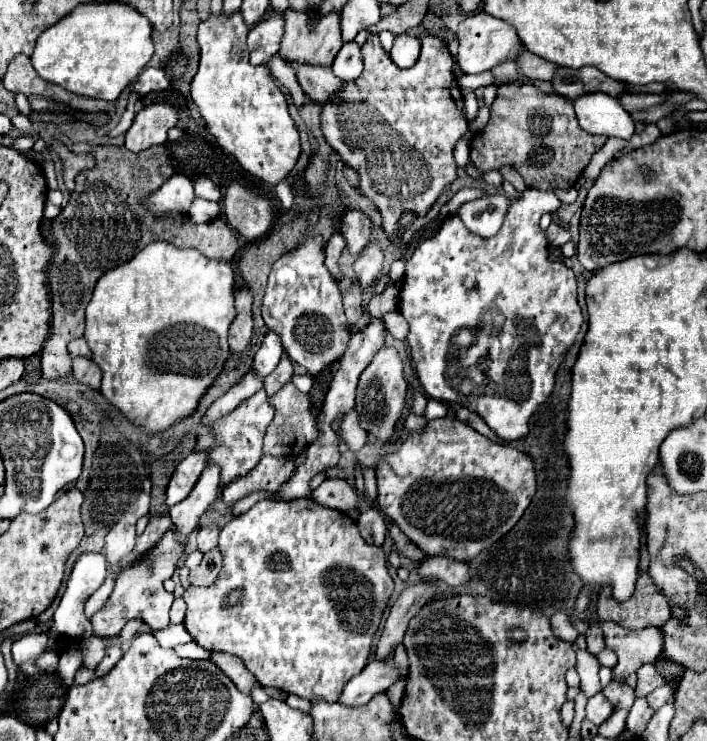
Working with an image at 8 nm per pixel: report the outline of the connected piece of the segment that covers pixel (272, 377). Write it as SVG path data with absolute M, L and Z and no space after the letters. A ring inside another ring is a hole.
M286 353L282 355L278 367L264 379L264 387L266 387L266 393L268 397L272 397L284 383L288 383L294 375L294 367L292 367L292 361L290 357L286 357Z

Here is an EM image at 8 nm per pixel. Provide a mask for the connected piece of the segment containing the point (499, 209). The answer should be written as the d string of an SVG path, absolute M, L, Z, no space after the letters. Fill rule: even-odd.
M488 195L460 205L456 215L472 233L480 237L492 237L502 225L502 219L508 211L508 203L510 201L504 195Z

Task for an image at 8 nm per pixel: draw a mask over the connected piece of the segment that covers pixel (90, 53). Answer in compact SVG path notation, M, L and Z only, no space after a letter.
M116 1L88 3L88 5L80 5L66 19L58 21L54 27L46 29L42 33L42 37L36 41L36 49L30 57L30 61L32 61L34 71L42 79L56 83L70 93L78 93L80 97L90 97L90 99L116 101L118 95L130 85L130 81L138 79L138 75L144 71L146 63L150 61L150 57L154 53L150 35L152 35L150 21L144 15L136 13L136 9L132 9L130 5L116 3Z

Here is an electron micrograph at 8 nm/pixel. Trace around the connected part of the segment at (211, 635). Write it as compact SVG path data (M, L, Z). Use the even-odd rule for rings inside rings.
M302 497L302 499L294 499L294 501L274 501L274 499L272 501L270 499L258 501L252 509L248 509L246 513L234 517L232 521L228 521L224 525L224 529L220 533L220 547L218 549L222 553L224 563L222 563L222 571L220 571L218 579L214 581L214 585L210 585L210 587L188 587L182 595L186 605L188 605L184 627L192 635L192 639L208 651L222 651L222 653L230 653L230 655L236 655L238 659L242 659L246 669L264 687L276 687L284 693L292 693L292 695L308 699L308 701L336 703L338 697L342 695L346 681L350 681L350 677L358 675L366 667L368 657L370 657L370 649L372 649L372 639L378 633L382 613L384 613L384 609L390 601L390 595L394 591L394 581L388 573L386 555L384 555L382 547L368 545L360 537L354 519L350 519L348 515L334 511L334 509L328 509L328 507L322 507L310 497Z

